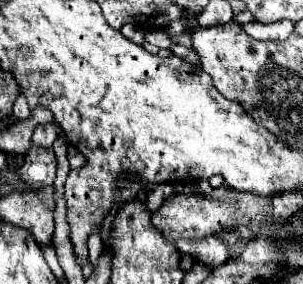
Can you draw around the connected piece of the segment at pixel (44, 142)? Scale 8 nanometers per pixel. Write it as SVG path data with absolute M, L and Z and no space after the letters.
M47 123L47 125L39 125L33 133L31 143L37 147L51 147L53 141L59 137L59 127L55 123Z

